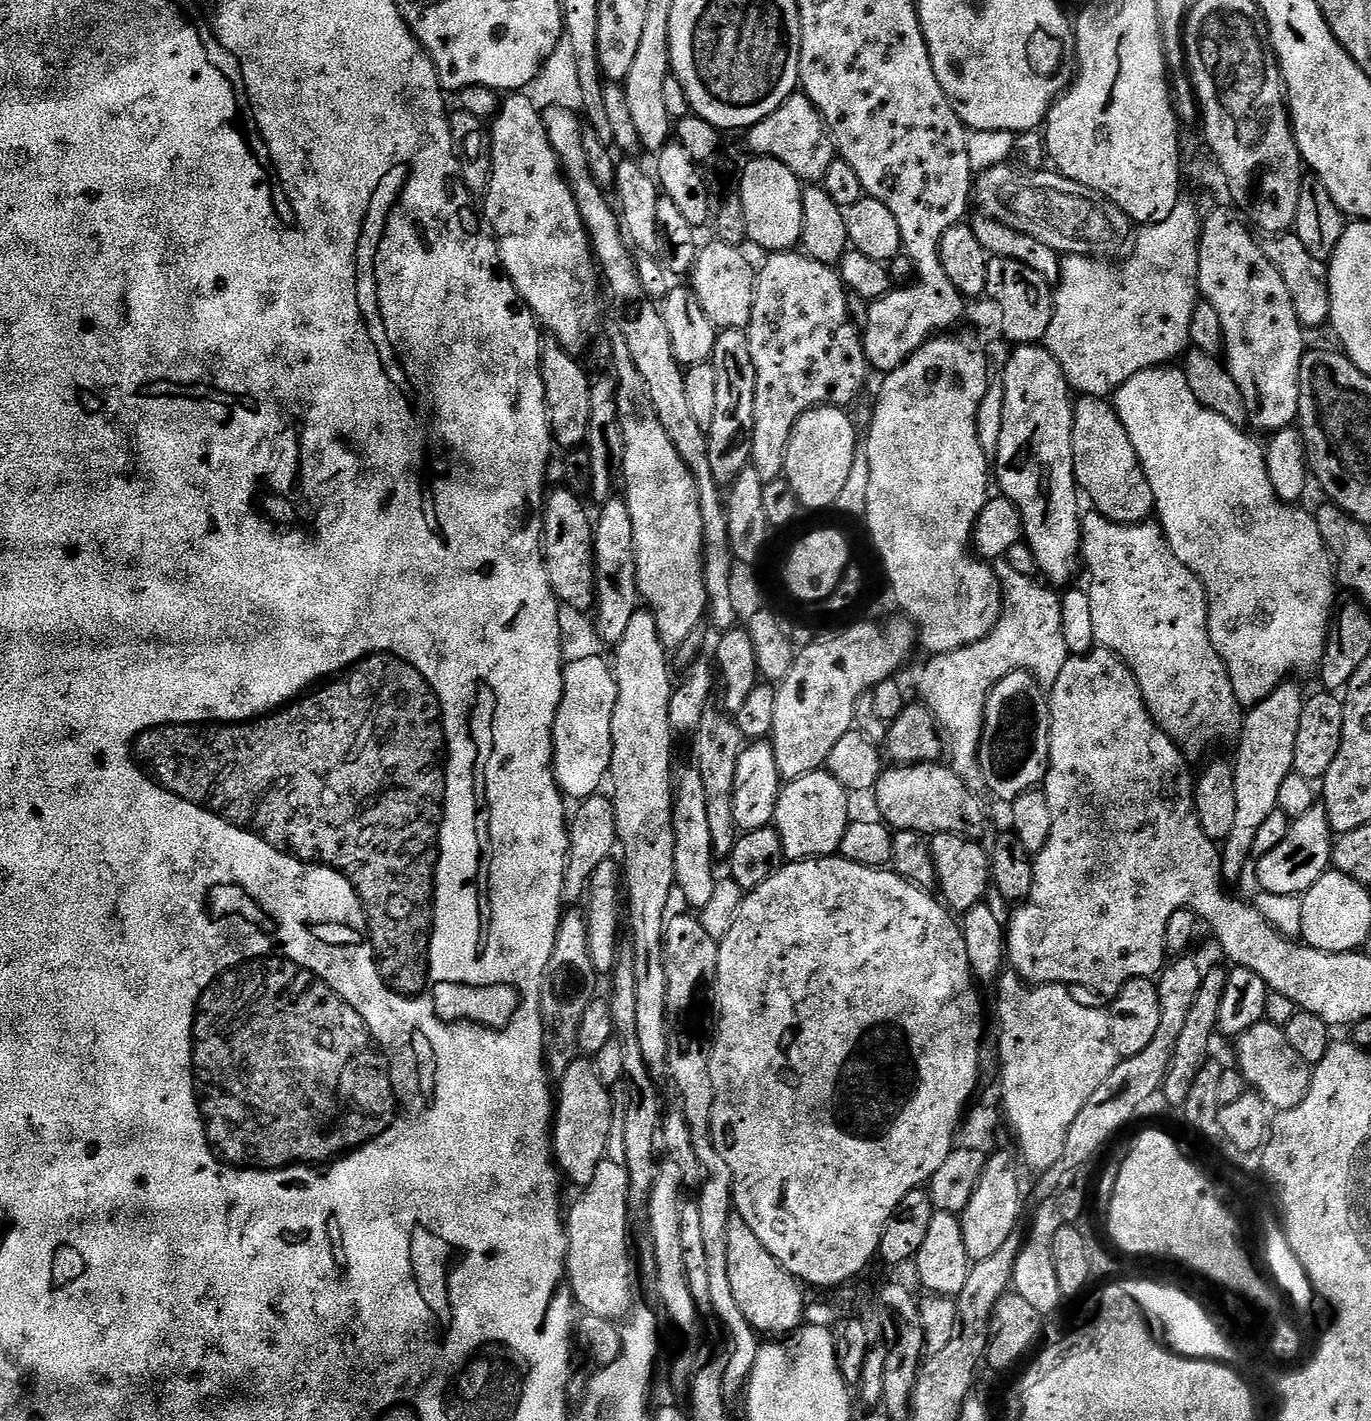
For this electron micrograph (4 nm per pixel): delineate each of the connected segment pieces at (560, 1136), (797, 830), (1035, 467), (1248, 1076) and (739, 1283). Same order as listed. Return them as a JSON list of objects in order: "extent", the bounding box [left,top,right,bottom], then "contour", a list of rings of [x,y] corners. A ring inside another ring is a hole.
[{"extent":[554,1058,612,1186],"contour":[[[588,1058],[575,1060],[558,1082],[558,1103],[554,1108],[554,1160],[559,1171],[579,1186],[586,1186],[592,1181],[594,1174],[598,1174],[598,1166],[609,1155],[608,1143],[612,1140],[612,1096],[608,1092],[611,1092],[609,1085],[604,1083],[595,1063]]]},{"extent":[774,770,850,862],"contour":[[[826,770],[787,781],[780,794],[780,805],[774,821],[774,827],[784,843],[785,857],[795,862],[837,855],[850,823],[848,798],[848,789],[843,788],[838,778]]]},{"extent":[994,343,1082,586],"contour":[[[1039,343],[1021,344],[1013,347],[1012,357],[1007,365],[1002,368],[1002,385],[1005,388],[1005,408],[1004,408],[1004,425],[1001,430],[1001,438],[995,445],[996,456],[994,452],[994,480],[1000,483],[999,491],[1002,495],[1014,502],[1014,506],[1018,509],[1021,516],[1021,523],[1024,525],[1022,530],[1023,539],[1032,547],[1035,556],[1039,559],[1040,576],[1043,577],[1049,585],[1059,586],[1058,584],[1071,585],[1072,575],[1079,570],[1082,565],[1082,511],[1080,512],[1081,493],[1078,491],[1076,482],[1076,467],[1074,466],[1074,438],[1072,431],[1074,430],[1074,392],[1070,387],[1068,380],[1064,376],[1062,366],[1055,360],[1054,354],[1048,352],[1047,348]]]},{"extent":[1235,1022,1313,1113],"contour":[[[1261,1022],[1246,1030],[1235,1041],[1236,1052],[1240,1055],[1238,1067],[1244,1076],[1245,1085],[1251,1086],[1268,1103],[1269,1109],[1277,1113],[1294,1110],[1306,1098],[1312,1081],[1313,1065],[1308,1064],[1290,1046],[1290,1038],[1286,1038],[1283,1028],[1277,1024]]]},{"extent":[728,1214,805,1333],"contour":[[[733,1214],[728,1223],[728,1269],[730,1284],[734,1286],[734,1296],[738,1298],[738,1306],[742,1306],[746,1318],[757,1333],[795,1333],[805,1323],[805,1289],[801,1281],[790,1275],[776,1261],[774,1254],[766,1250],[758,1234],[754,1234],[754,1230],[738,1214]]]}]

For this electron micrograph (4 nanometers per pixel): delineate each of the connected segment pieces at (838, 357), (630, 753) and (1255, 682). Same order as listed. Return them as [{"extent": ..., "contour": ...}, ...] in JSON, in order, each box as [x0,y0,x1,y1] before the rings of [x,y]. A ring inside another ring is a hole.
[{"extent":[746,250,870,484],"contour":[[[800,250],[774,252],[767,259],[756,278],[754,310],[746,329],[757,370],[750,464],[761,475],[764,484],[784,476],[786,450],[798,418],[812,408],[848,406],[863,390],[870,373],[864,338],[857,321],[852,319],[850,293],[839,271],[833,265],[818,262]]]},{"extent":[607,610,676,1073],"contour":[[[638,610],[626,625],[620,643],[615,645],[614,671],[618,686],[617,705],[613,714],[613,756],[607,779],[612,782],[610,793],[613,810],[616,811],[619,847],[624,848],[624,876],[626,881],[626,908],[632,914],[632,936],[636,939],[634,953],[637,972],[637,1030],[642,1054],[653,1073],[662,1073],[668,1067],[668,982],[666,978],[666,955],[664,953],[664,930],[669,915],[668,903],[676,888],[675,854],[676,834],[672,821],[674,803],[674,776],[672,780],[672,736],[670,702],[674,691],[670,666],[670,652],[664,647],[658,634],[658,622],[651,610]]]},{"extent":[1114,366,1338,709],"contour":[[[1161,366],[1158,368],[1147,368],[1146,370],[1134,374],[1134,378],[1130,378],[1130,382],[1126,382],[1122,387],[1114,393],[1114,403],[1116,406],[1116,413],[1118,418],[1122,418],[1122,426],[1126,426],[1126,434],[1130,434],[1130,442],[1134,442],[1134,450],[1138,450],[1138,458],[1142,462],[1142,470],[1146,474],[1146,478],[1150,482],[1150,490],[1154,490],[1154,498],[1156,499],[1155,515],[1158,517],[1158,523],[1164,529],[1165,536],[1168,537],[1168,545],[1174,550],[1174,554],[1178,558],[1178,562],[1182,562],[1190,571],[1198,577],[1204,584],[1204,593],[1208,596],[1208,629],[1210,630],[1210,638],[1214,650],[1218,650],[1218,654],[1222,658],[1222,662],[1226,666],[1226,670],[1230,674],[1230,682],[1234,686],[1234,694],[1236,700],[1245,709],[1254,707],[1258,702],[1262,702],[1268,695],[1278,687],[1279,684],[1285,683],[1295,672],[1308,672],[1311,668],[1314,670],[1319,669],[1325,657],[1325,652],[1328,649],[1330,641],[1330,633],[1334,628],[1334,609],[1338,604],[1338,581],[1334,571],[1334,561],[1332,553],[1328,551],[1326,542],[1322,538],[1322,530],[1318,530],[1318,522],[1315,515],[1311,511],[1307,512],[1306,509],[1300,508],[1302,506],[1293,506],[1284,500],[1280,500],[1278,494],[1275,492],[1274,486],[1271,484],[1270,474],[1268,473],[1268,457],[1263,447],[1259,448],[1250,437],[1247,436],[1245,429],[1238,424],[1230,423],[1222,414],[1215,413],[1214,410],[1208,409],[1206,405],[1198,400],[1193,390],[1187,384],[1186,374],[1183,367],[1180,366]]]}]

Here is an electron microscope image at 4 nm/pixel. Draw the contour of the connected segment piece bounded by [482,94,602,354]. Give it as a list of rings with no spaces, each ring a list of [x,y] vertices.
[[[528,94],[509,95],[491,121],[492,185],[483,197],[482,212],[500,241],[500,262],[504,274],[514,282],[521,300],[528,303],[537,321],[556,335],[553,336],[555,343],[567,352],[581,354],[600,328],[602,276],[572,188],[560,167],[556,151],[550,146],[541,109],[536,109],[531,98],[524,95]]]

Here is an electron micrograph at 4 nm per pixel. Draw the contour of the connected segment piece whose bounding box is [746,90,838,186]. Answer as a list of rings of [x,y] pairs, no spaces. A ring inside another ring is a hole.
[[[797,90],[774,114],[762,118],[754,127],[747,129],[748,148],[753,157],[769,156],[782,166],[790,166],[790,170],[802,182],[816,186],[823,181],[824,176],[832,168],[833,162],[838,158],[832,133],[829,132],[820,111],[812,105],[809,96]]]

